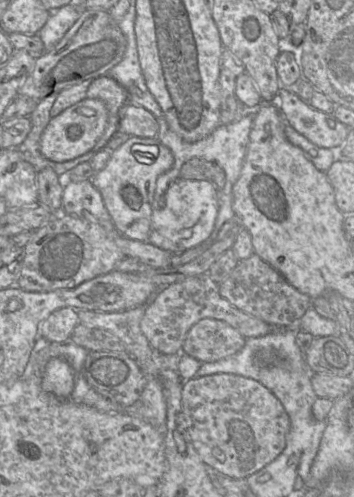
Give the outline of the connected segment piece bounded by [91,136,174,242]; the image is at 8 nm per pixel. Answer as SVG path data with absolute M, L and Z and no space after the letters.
M131 136L115 149L106 166L95 173L93 185L101 193L111 220L124 237L148 242L151 233L152 203L158 177L174 164L172 152L156 138Z

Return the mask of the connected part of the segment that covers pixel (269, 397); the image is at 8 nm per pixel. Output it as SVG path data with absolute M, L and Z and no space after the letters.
M219 373L193 377L182 388L184 428L205 465L234 479L246 479L284 450L290 418L280 400L260 382Z

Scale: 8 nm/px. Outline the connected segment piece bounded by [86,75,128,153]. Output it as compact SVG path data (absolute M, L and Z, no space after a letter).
M103 75L92 80L86 92L87 98L99 99L106 105L108 121L106 128L91 149L97 153L105 147L110 138L118 131L119 111L128 102L127 91L113 78Z

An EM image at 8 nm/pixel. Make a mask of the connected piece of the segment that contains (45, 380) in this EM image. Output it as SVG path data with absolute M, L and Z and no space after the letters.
M63 358L49 360L42 372L41 386L44 391L60 399L69 399L74 388L76 371Z

